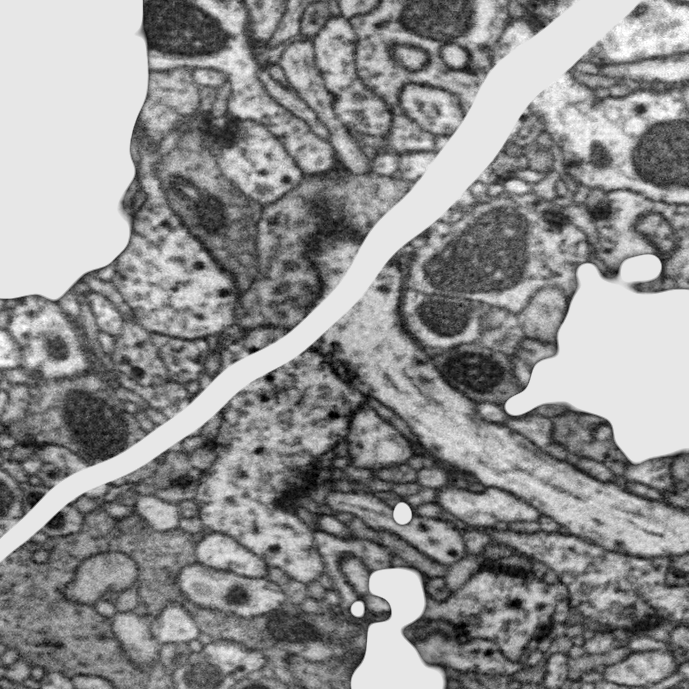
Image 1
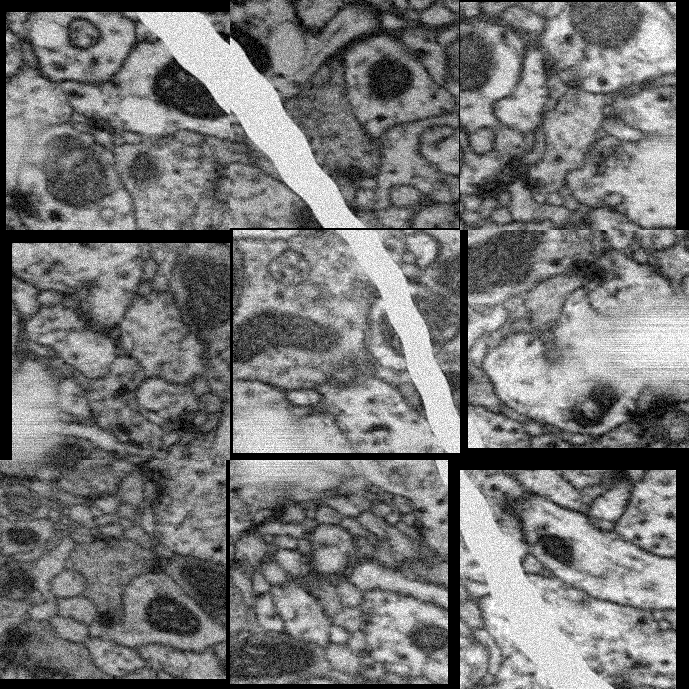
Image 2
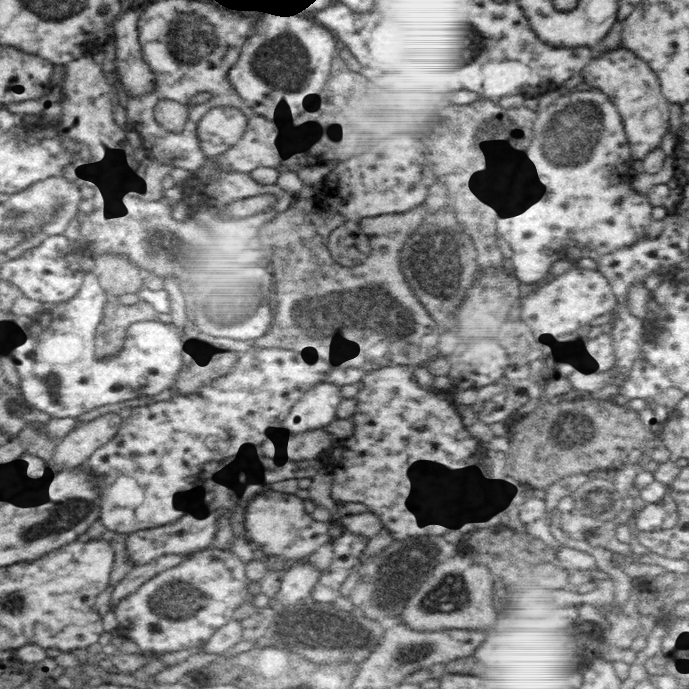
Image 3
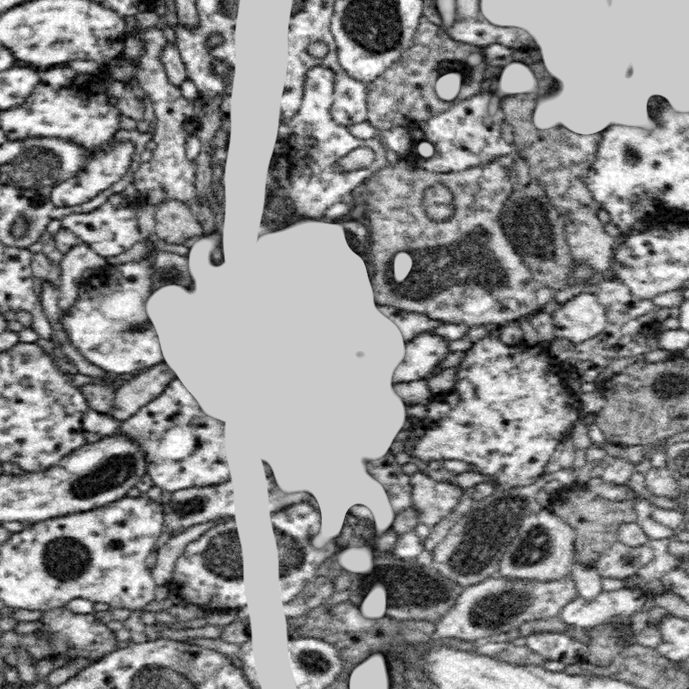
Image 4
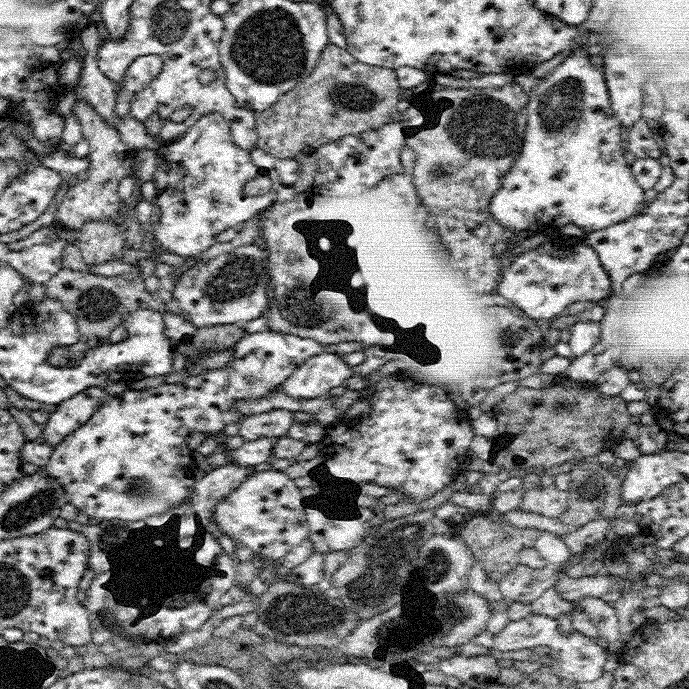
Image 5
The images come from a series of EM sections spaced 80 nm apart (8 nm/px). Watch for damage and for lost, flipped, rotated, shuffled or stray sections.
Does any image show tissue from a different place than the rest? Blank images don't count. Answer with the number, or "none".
none

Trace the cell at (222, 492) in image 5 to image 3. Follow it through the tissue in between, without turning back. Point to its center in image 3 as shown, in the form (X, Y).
(193, 532)

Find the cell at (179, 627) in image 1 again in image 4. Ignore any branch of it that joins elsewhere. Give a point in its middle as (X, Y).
(620, 604)

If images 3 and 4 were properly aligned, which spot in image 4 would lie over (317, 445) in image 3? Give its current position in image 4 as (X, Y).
(411, 400)

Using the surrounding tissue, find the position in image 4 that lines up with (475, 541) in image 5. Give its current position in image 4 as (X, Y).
(572, 518)

